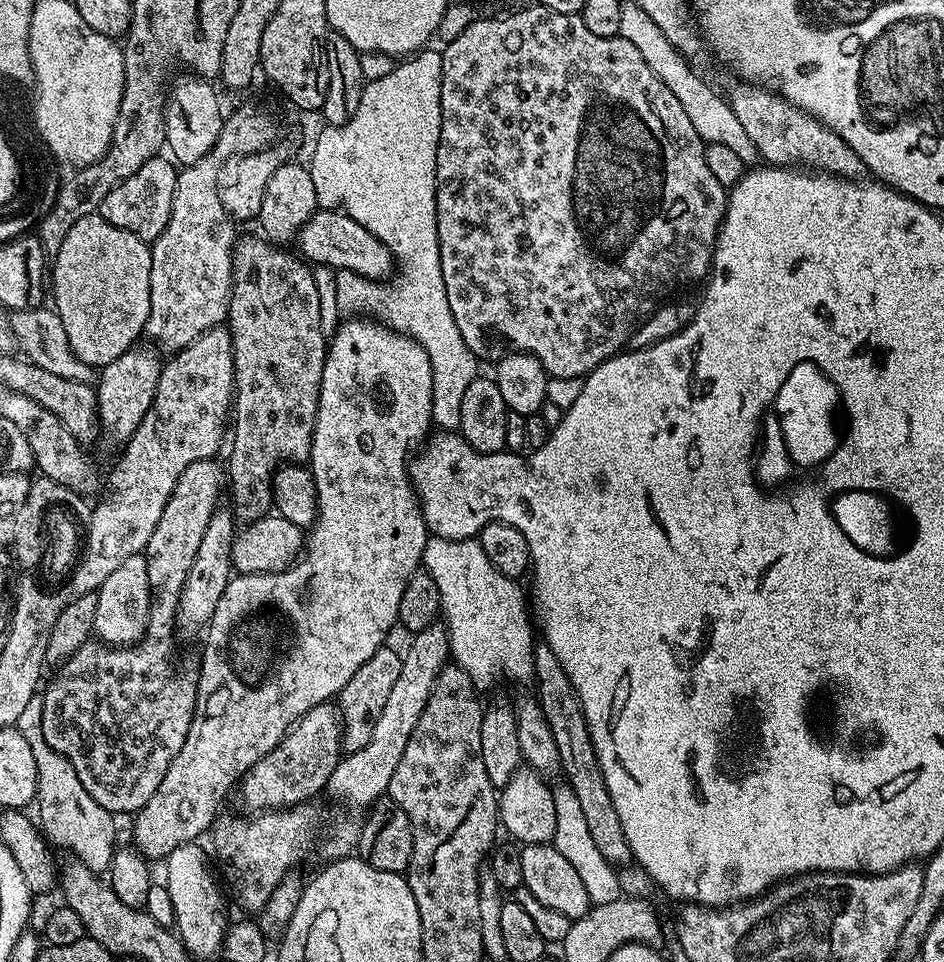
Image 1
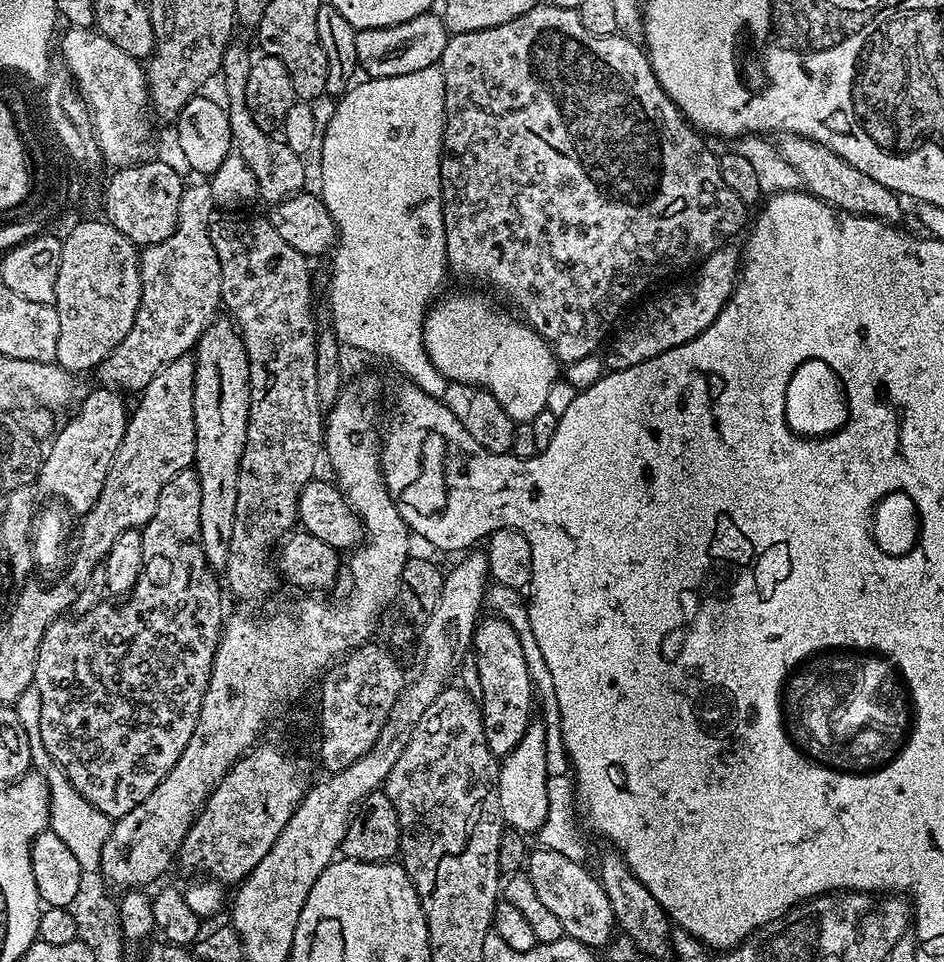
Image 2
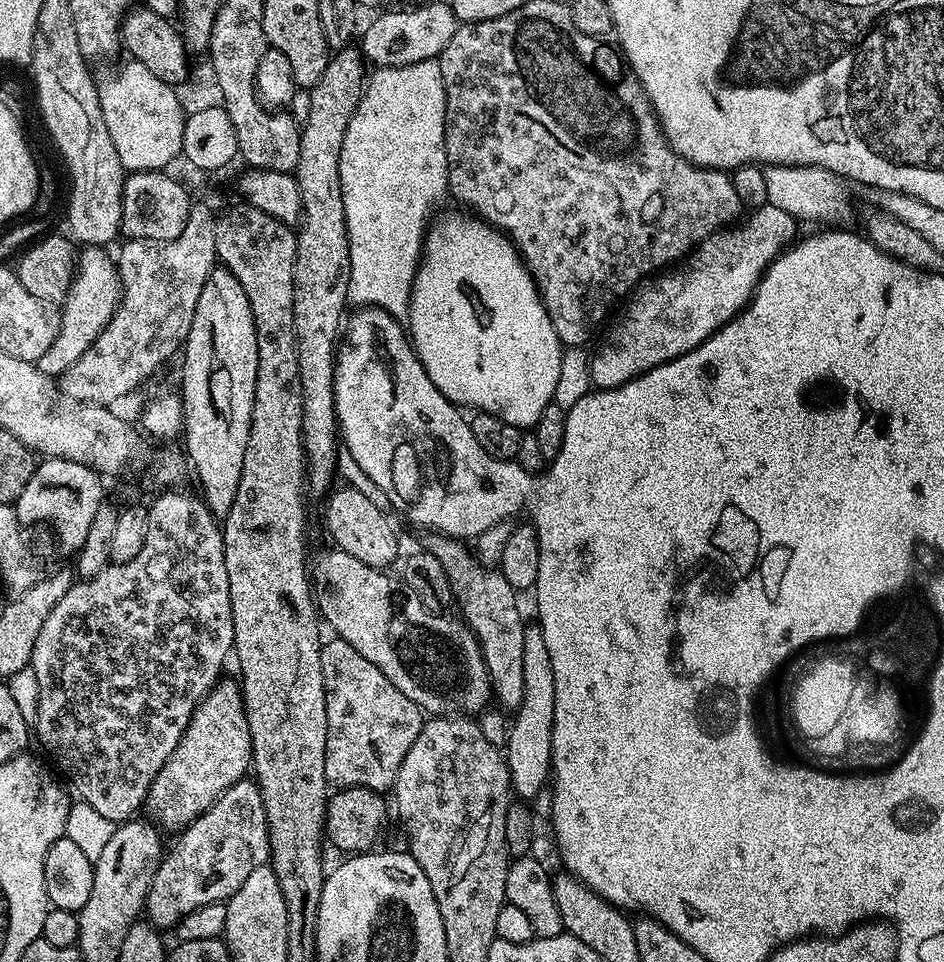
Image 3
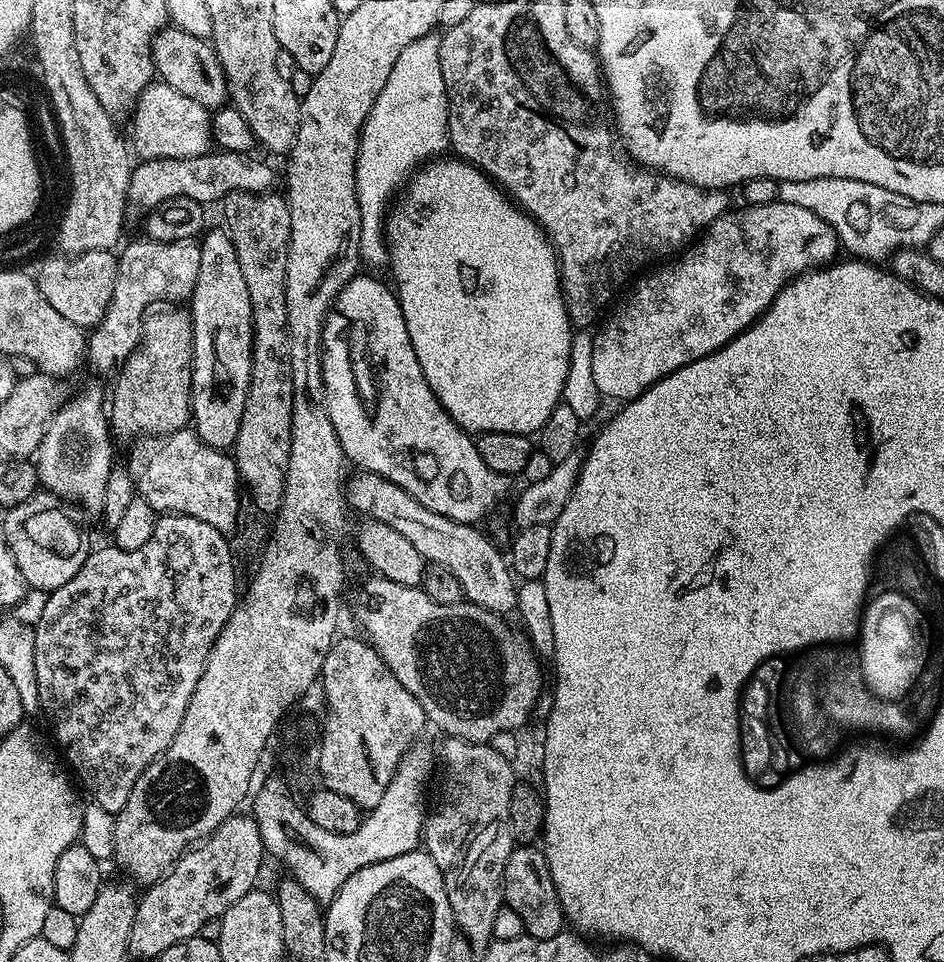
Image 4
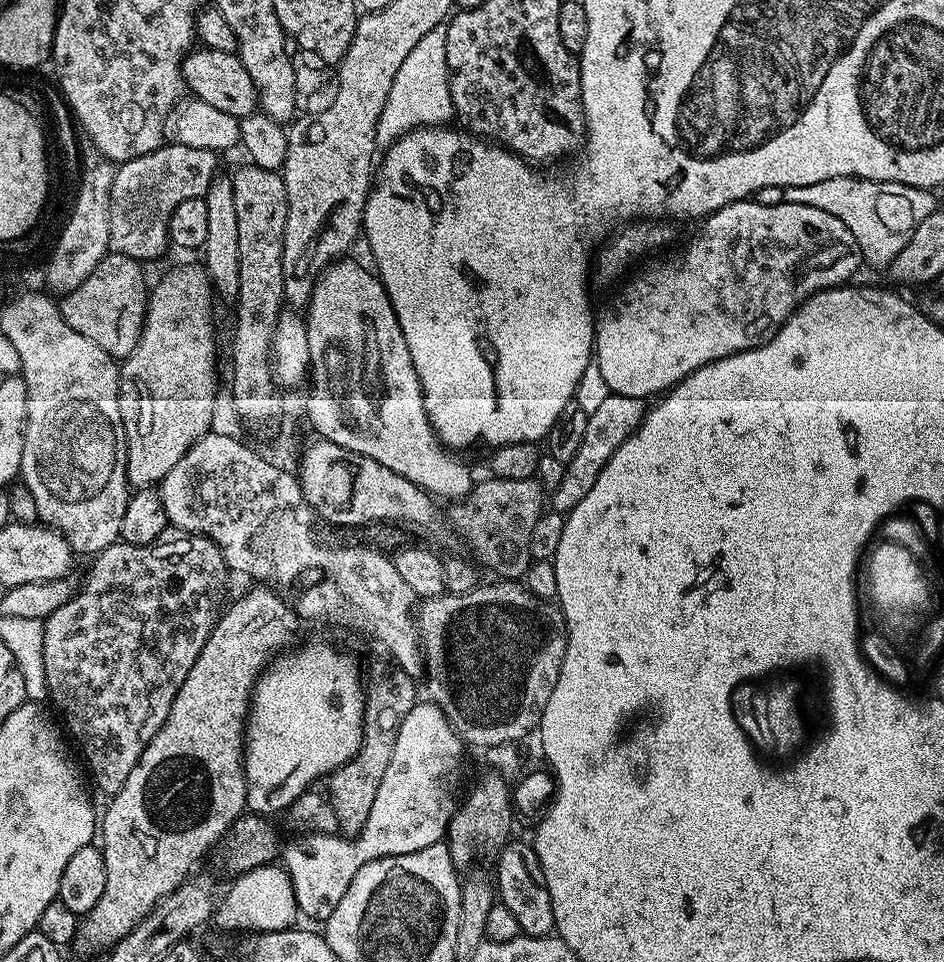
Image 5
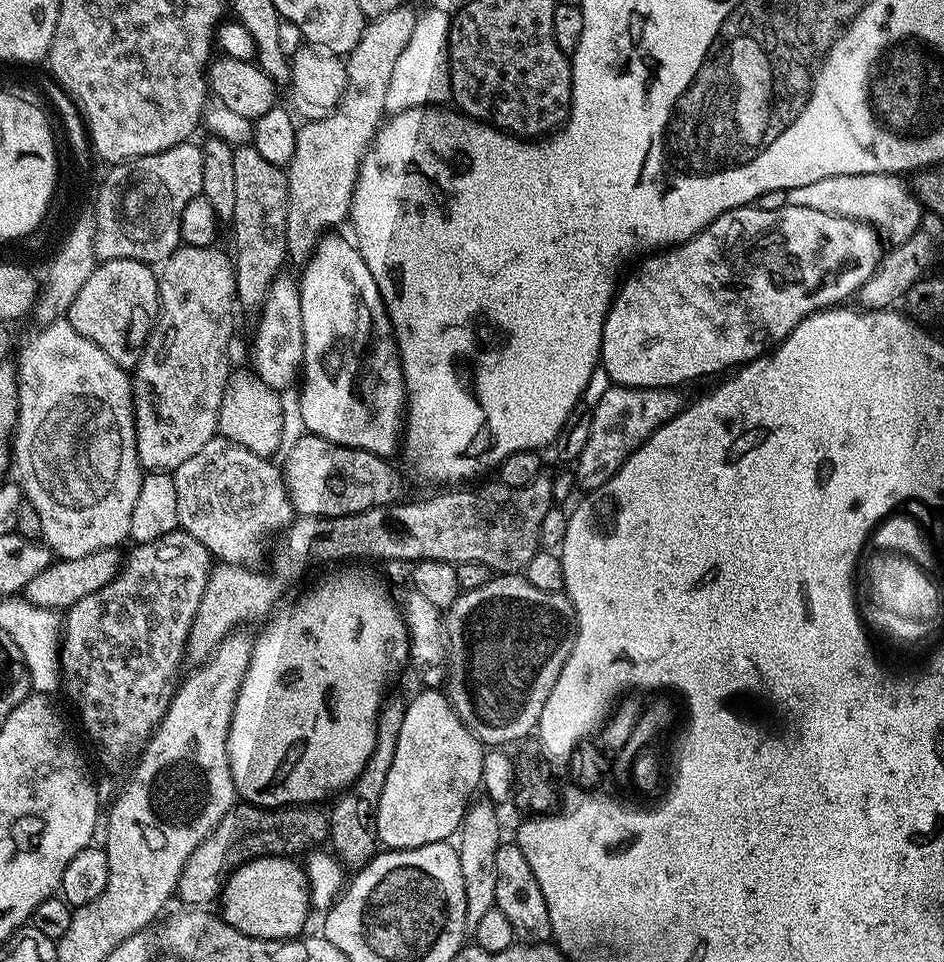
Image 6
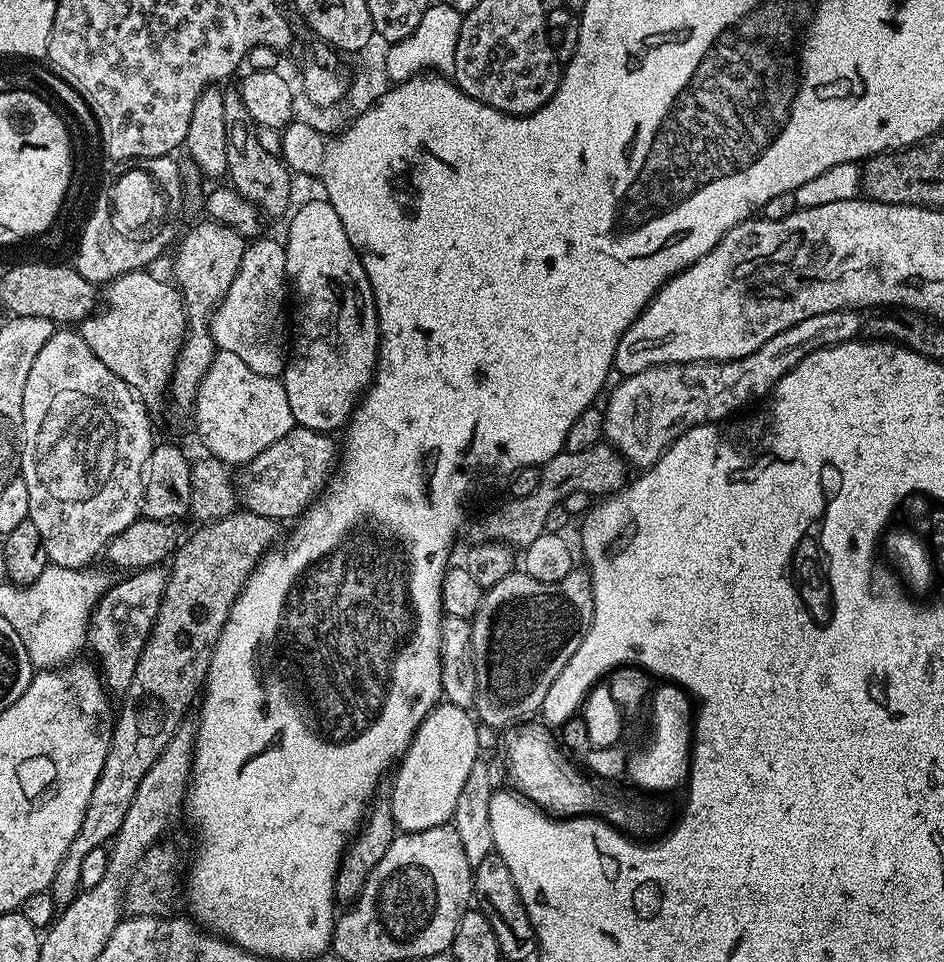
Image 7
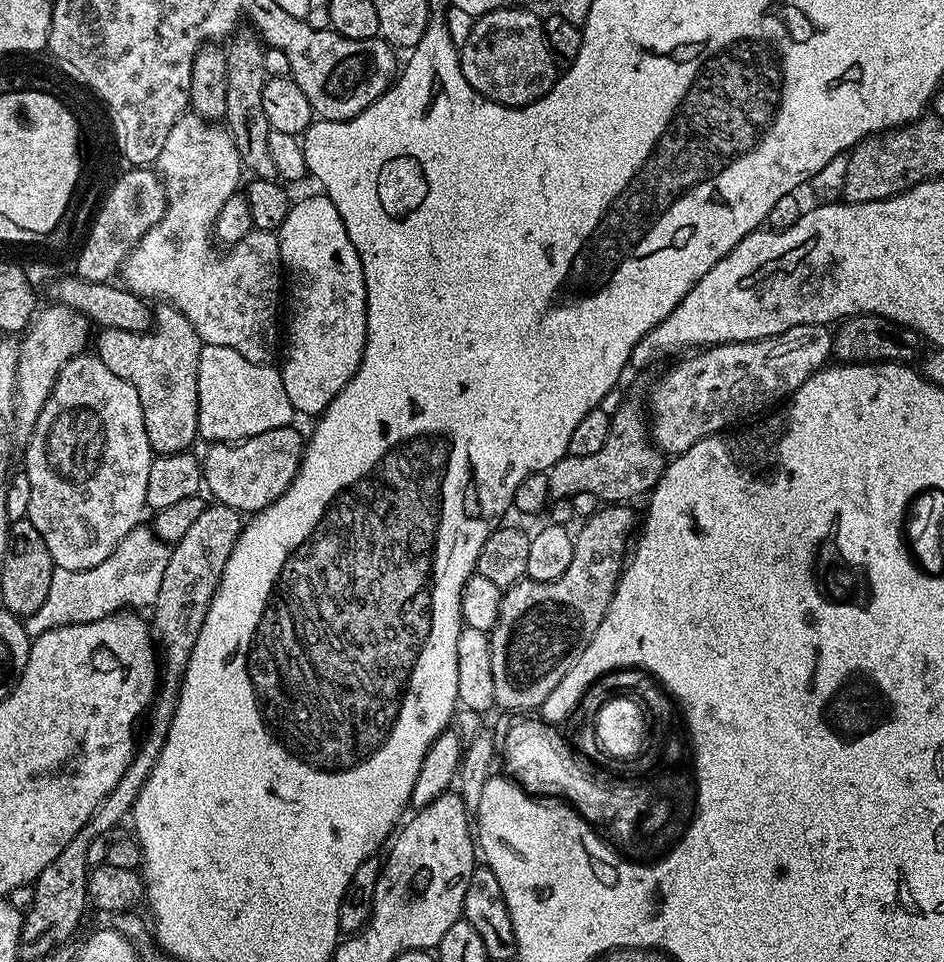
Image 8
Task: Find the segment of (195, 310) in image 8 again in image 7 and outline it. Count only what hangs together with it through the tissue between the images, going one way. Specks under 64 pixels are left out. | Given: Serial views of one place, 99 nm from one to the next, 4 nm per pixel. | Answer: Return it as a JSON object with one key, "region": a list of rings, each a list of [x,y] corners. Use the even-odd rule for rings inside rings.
{"region":[[[257,238],[245,247],[242,266],[230,282],[230,290],[210,317],[212,340],[222,351],[238,354],[257,374],[279,377],[286,363],[286,344],[280,333],[280,311],[284,308],[286,250],[281,241]]]}

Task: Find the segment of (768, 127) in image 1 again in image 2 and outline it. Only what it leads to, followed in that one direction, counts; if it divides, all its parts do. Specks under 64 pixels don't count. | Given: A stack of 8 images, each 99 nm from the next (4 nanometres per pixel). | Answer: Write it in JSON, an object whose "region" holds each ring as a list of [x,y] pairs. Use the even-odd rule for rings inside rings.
{"region":[[[787,134],[779,137],[778,151],[790,166],[800,175],[800,184],[825,204],[831,204],[833,208],[842,212],[853,212],[856,216],[873,216],[875,220],[882,220],[893,226],[901,223],[904,216],[904,208],[901,197],[892,192],[882,182],[874,182],[870,174],[862,174],[850,162],[838,158],[834,150],[822,146],[813,140],[807,140],[805,136],[789,136]]]}

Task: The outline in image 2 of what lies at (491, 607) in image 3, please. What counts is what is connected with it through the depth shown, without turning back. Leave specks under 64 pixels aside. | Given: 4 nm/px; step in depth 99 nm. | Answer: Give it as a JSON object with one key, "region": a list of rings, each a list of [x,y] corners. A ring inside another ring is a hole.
{"region":[[[492,614],[488,618],[477,623],[470,652],[477,664],[478,682],[482,684],[479,705],[486,746],[490,746],[498,758],[505,758],[510,750],[514,750],[514,746],[518,746],[518,742],[522,742],[522,734],[526,734],[529,724],[533,723],[533,686],[526,655],[522,654],[522,642],[514,627],[498,615]]]}

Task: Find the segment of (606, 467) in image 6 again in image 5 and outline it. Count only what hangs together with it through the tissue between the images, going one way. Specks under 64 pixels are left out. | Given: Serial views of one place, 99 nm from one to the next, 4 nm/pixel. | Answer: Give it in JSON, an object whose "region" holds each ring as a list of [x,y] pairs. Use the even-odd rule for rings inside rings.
{"region":[[[604,394],[604,397],[597,402],[596,409],[588,412],[586,430],[582,434],[578,454],[574,454],[574,458],[570,458],[570,462],[566,465],[564,480],[556,488],[551,489],[551,511],[567,514],[572,511],[574,506],[578,506],[578,502],[582,502],[582,498],[586,498],[586,494],[590,494],[590,486],[594,486],[602,466],[606,466],[606,462],[614,454],[614,450],[618,450],[618,446],[622,446],[622,442],[626,442],[626,438],[632,436],[637,426],[644,420],[645,411],[644,400]]]}

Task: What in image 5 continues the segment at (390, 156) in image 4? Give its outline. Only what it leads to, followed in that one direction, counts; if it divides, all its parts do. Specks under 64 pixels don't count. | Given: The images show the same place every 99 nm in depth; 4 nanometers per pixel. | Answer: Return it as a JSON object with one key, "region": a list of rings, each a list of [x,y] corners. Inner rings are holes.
{"region":[[[445,25],[430,30],[419,40],[417,46],[414,46],[406,56],[406,61],[399,67],[376,127],[376,141],[379,145],[392,144],[400,136],[415,128],[442,126],[453,119],[455,112],[453,99],[450,98],[449,74],[446,66],[445,30]]]}

